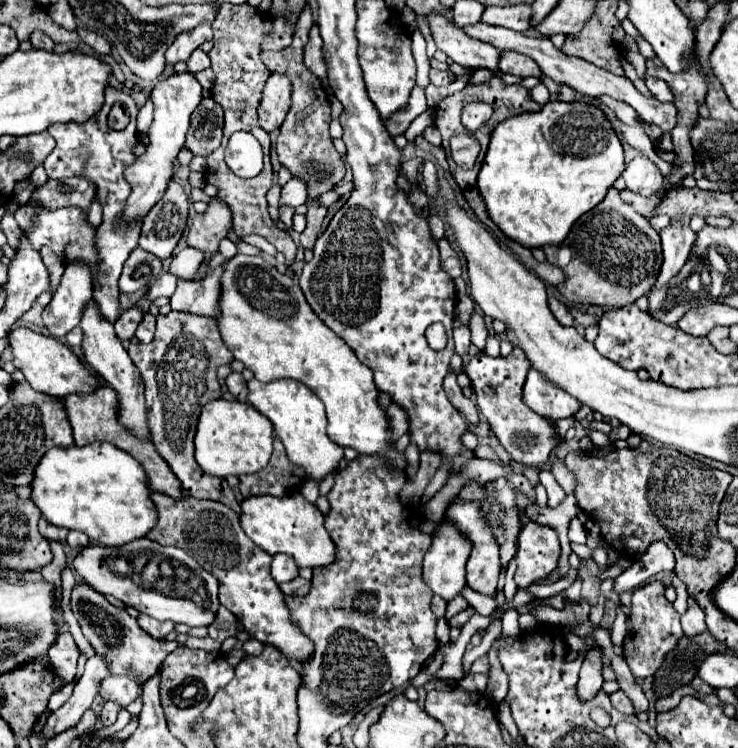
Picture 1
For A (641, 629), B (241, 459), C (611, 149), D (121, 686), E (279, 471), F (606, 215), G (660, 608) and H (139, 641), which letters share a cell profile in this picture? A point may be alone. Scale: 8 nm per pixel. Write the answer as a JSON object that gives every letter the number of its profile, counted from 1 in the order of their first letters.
{"A":1,"B":2,"C":3,"D":4,"E":5,"F":6,"G":1,"H":7}

